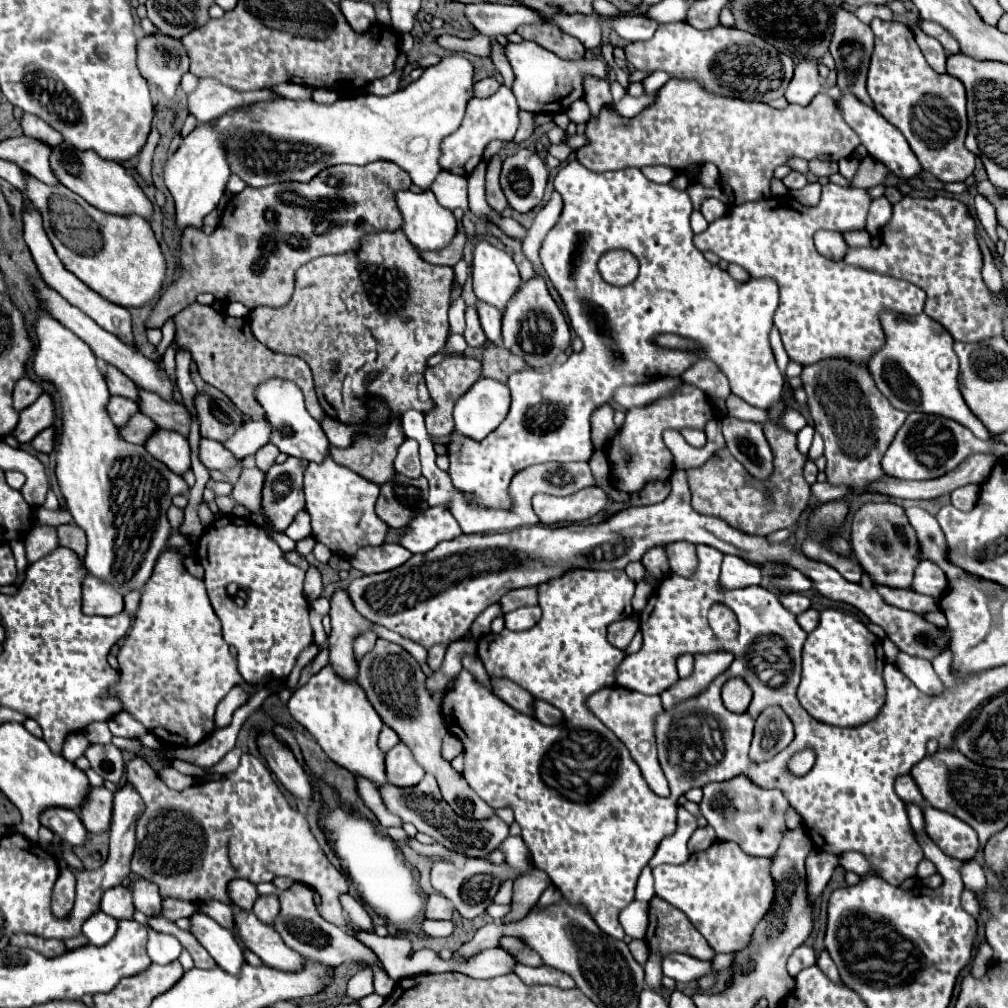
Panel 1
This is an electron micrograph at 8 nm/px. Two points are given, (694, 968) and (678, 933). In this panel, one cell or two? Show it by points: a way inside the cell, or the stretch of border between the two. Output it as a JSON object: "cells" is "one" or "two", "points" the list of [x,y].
{"cells":"two","points":[[665,976],[662,969],[662,961],[664,955],[669,955],[670,953],[683,953],[689,955],[690,957],[702,959],[703,961],[712,960]]}

